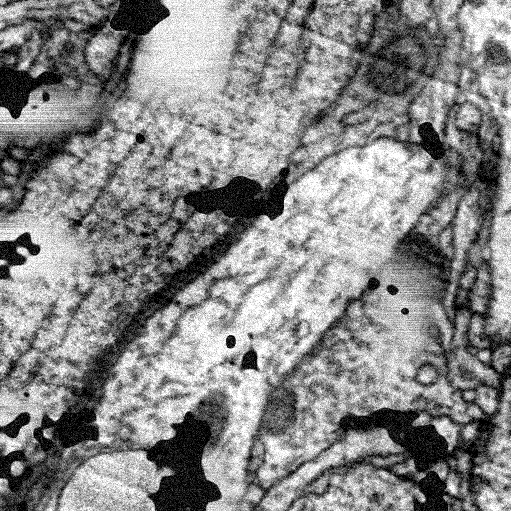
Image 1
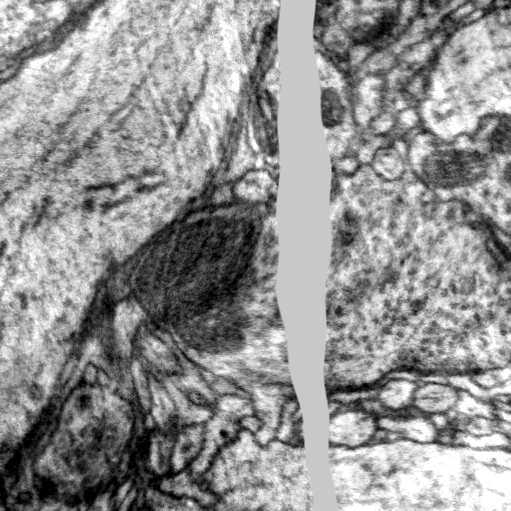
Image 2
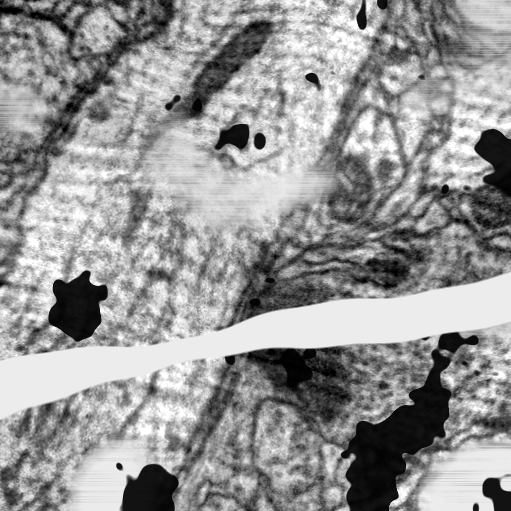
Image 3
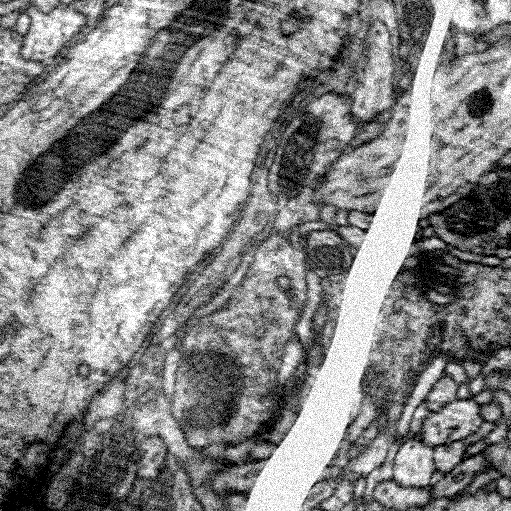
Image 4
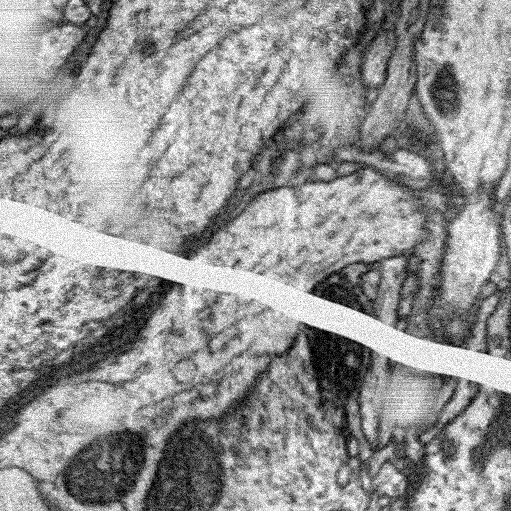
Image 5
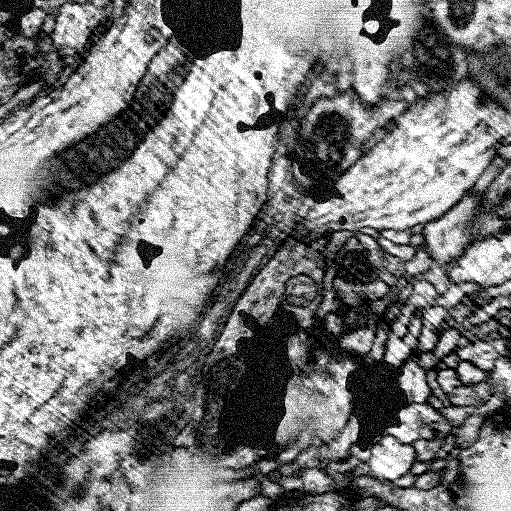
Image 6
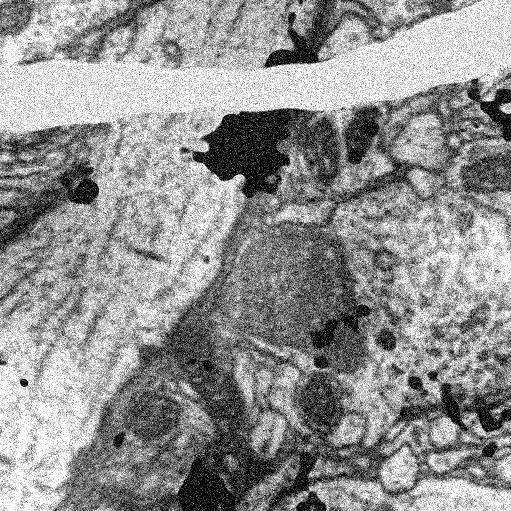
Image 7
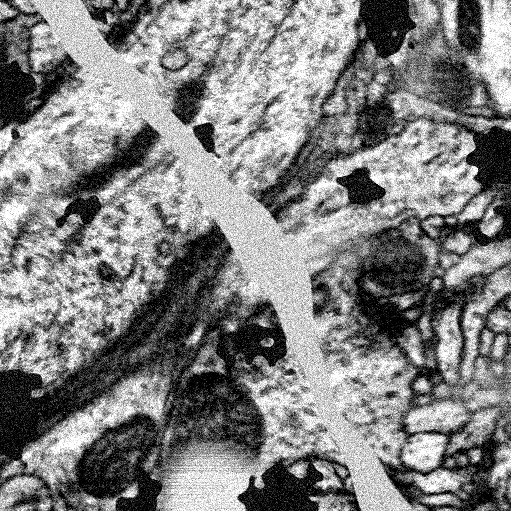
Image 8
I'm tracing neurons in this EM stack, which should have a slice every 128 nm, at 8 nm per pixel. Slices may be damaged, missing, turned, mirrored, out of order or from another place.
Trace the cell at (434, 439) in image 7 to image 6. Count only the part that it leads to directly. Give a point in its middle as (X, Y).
(412, 380)

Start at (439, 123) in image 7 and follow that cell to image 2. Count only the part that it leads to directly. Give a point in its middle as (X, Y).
(366, 95)

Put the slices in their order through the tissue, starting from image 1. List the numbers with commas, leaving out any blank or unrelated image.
1, 5, 8, 6, 4, 3, 2, 7

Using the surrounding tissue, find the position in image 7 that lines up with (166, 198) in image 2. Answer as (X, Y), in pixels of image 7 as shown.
(221, 223)

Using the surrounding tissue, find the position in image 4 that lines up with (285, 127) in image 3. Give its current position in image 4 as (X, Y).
(233, 101)

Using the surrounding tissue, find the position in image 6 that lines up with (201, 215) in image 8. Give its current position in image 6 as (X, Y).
(207, 224)

